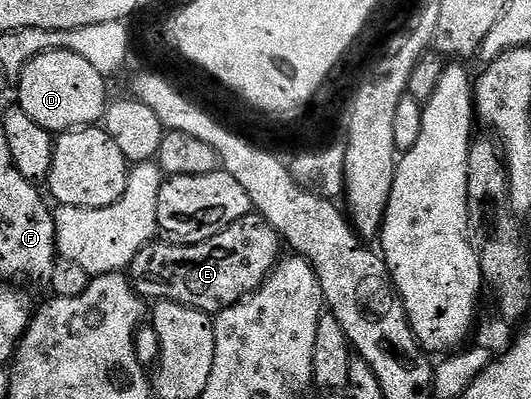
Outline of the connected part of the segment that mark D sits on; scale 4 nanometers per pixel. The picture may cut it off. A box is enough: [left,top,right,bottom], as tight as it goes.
[17,51,109,133]

